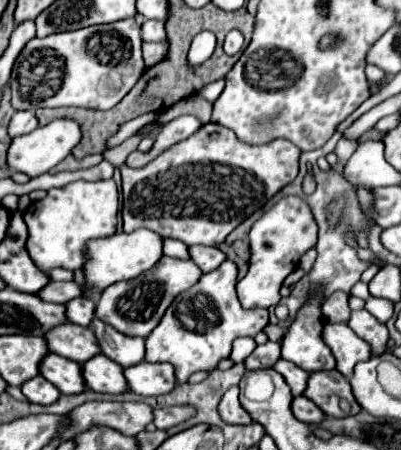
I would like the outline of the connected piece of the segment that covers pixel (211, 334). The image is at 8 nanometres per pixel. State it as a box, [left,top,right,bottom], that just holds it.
[146,261,268,383]

